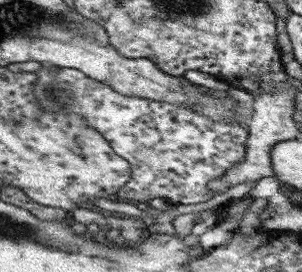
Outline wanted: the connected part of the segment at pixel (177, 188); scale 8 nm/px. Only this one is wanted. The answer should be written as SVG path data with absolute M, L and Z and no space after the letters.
M42 65L34 73L37 80L31 93L41 111L79 115L130 165L130 179L117 190L119 199L147 203L161 197L169 204L181 205L206 201L213 197L207 182L221 178L229 166L243 159L248 131L231 119L213 121L191 107L121 95L73 68L53 68L51 72Z

